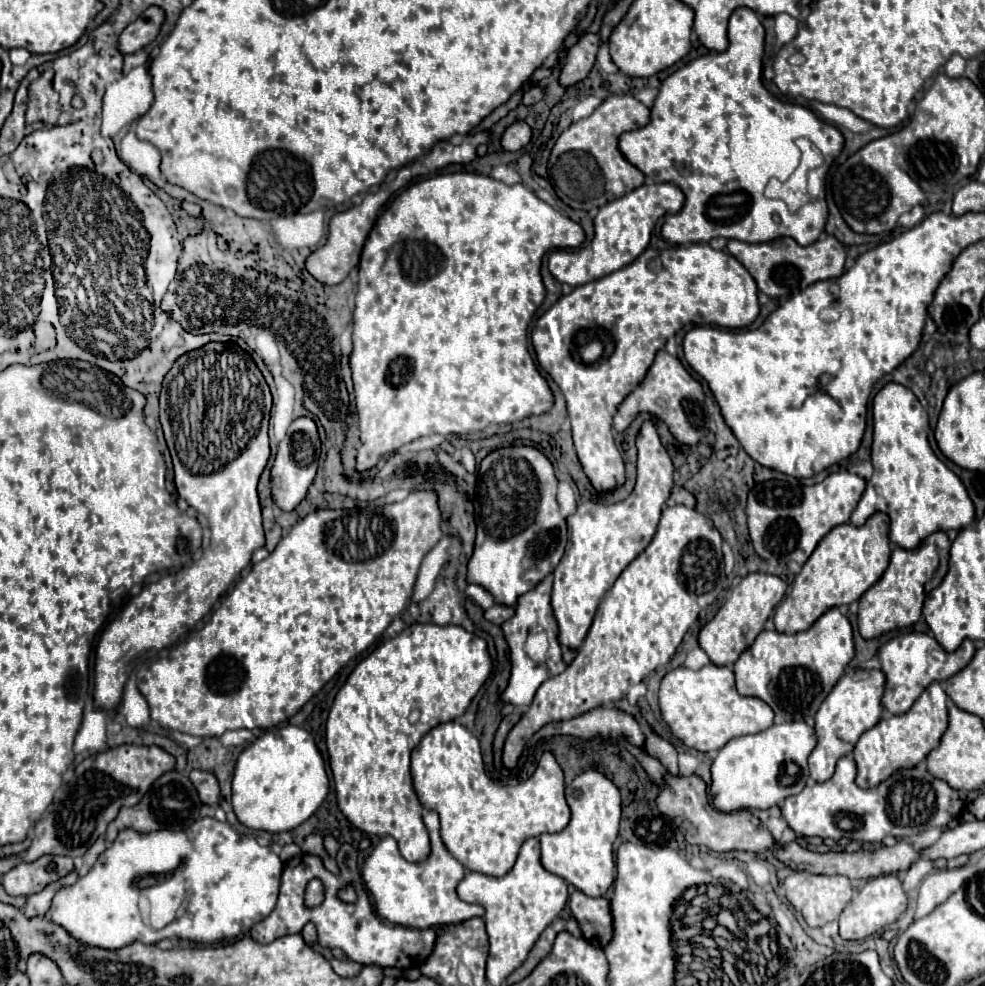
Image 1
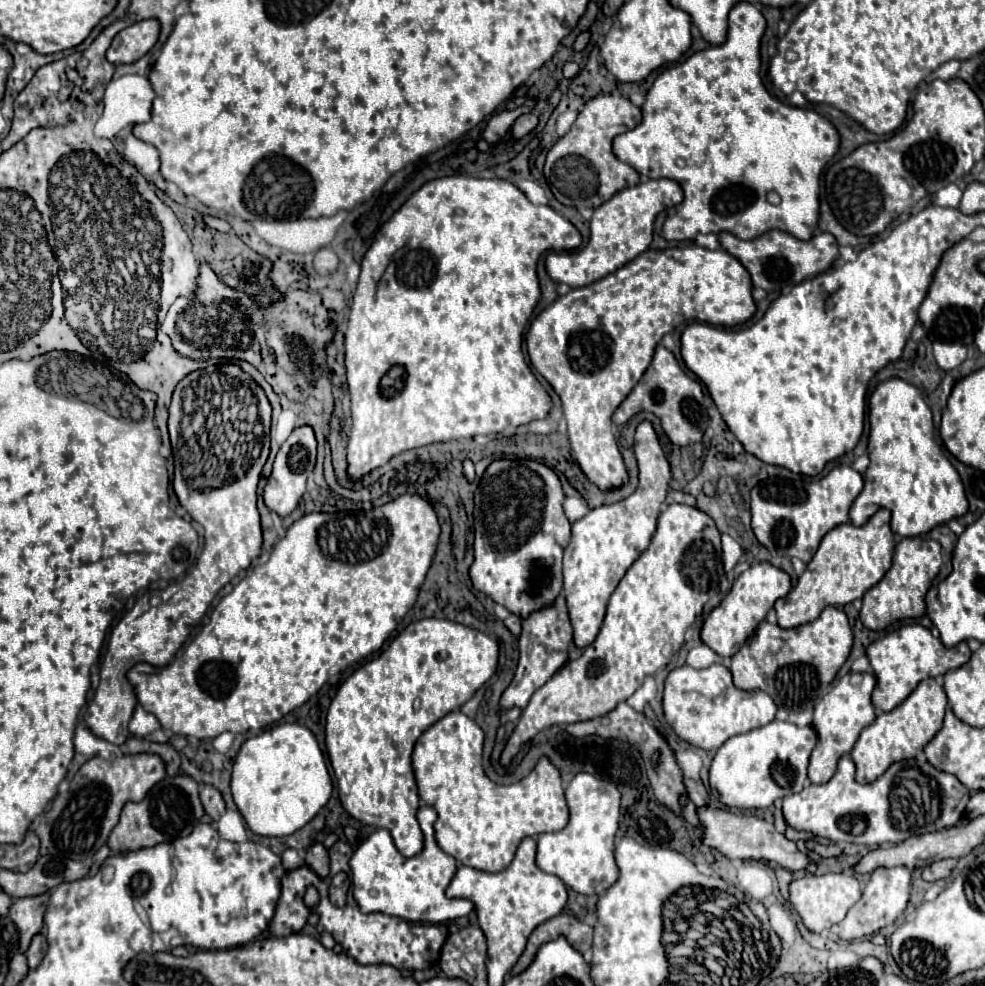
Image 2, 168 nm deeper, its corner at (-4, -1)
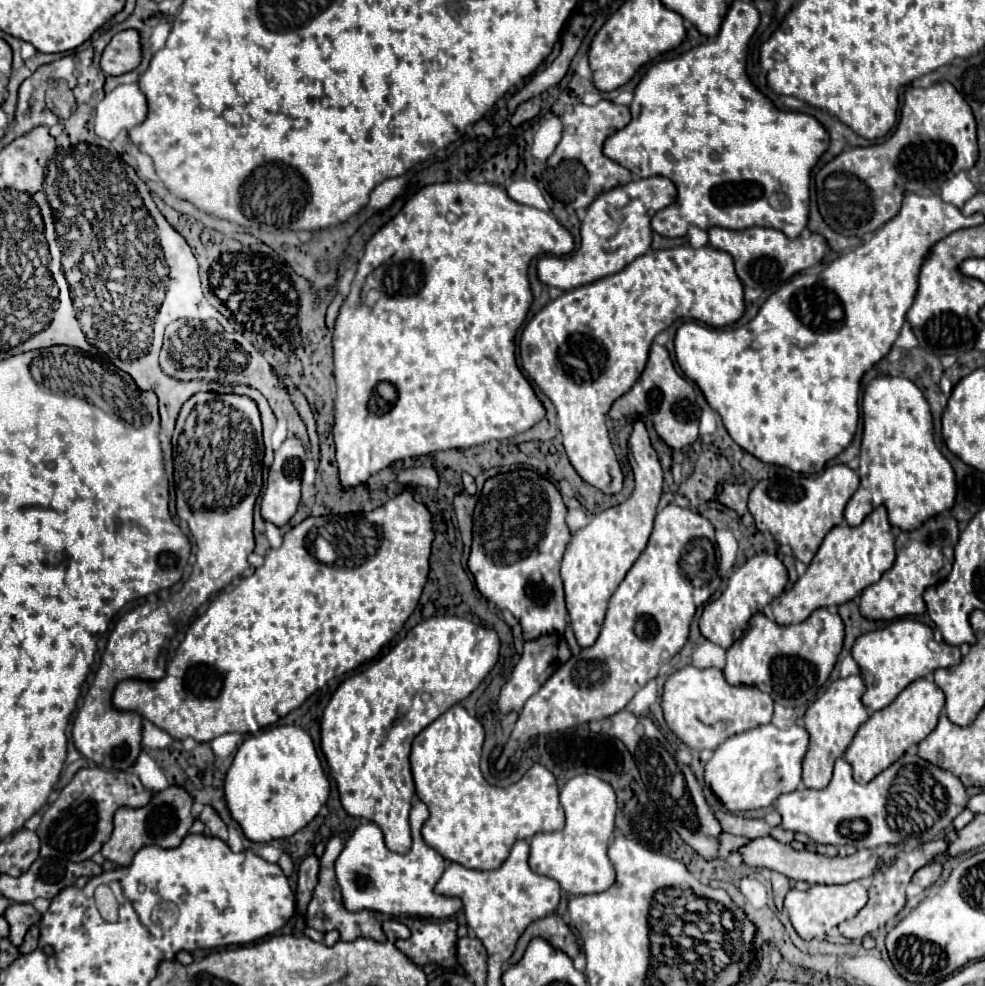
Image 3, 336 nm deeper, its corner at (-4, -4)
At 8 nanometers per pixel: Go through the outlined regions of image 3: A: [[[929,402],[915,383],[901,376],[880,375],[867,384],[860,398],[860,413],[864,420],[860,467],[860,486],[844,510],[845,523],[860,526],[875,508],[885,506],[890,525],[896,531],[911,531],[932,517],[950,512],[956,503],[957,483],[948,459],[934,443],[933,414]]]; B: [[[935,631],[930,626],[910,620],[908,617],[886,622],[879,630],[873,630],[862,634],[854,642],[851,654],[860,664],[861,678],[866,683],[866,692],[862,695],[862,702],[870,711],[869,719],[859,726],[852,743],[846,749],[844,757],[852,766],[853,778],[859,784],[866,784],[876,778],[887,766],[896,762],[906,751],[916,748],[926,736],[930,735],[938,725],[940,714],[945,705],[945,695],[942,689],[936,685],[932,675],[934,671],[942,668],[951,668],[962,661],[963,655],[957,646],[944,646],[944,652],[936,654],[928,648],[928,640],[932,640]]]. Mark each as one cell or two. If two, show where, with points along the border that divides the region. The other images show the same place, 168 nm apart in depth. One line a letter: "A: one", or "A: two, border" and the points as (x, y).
A: one
B: two, border (931, 676), (915, 679), (887, 705), (870, 712)

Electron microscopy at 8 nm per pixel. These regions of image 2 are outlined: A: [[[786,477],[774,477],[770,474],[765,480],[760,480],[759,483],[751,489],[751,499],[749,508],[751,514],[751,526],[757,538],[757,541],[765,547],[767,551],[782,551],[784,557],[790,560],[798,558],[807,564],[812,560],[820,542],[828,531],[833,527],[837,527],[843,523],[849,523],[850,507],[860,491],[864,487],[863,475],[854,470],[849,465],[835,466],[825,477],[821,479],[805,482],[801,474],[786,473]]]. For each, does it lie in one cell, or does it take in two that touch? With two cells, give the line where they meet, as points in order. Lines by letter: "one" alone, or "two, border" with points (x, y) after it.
A: one

